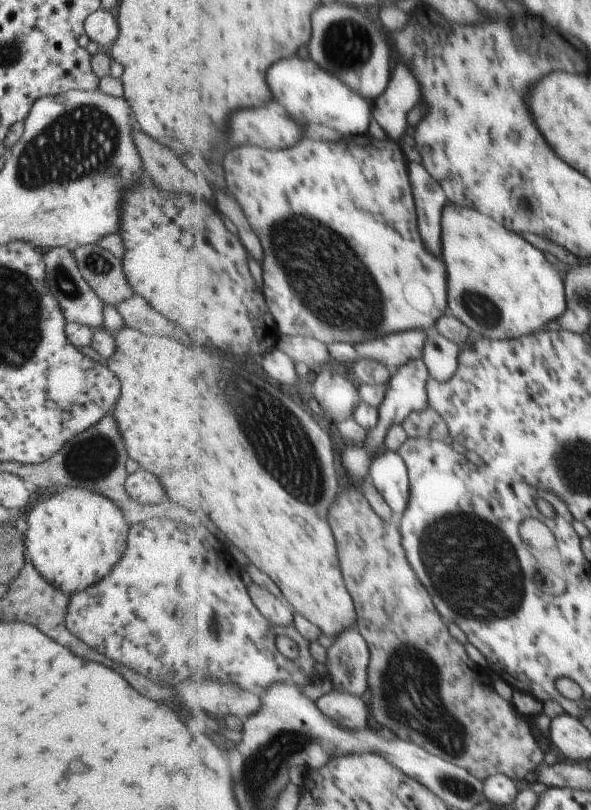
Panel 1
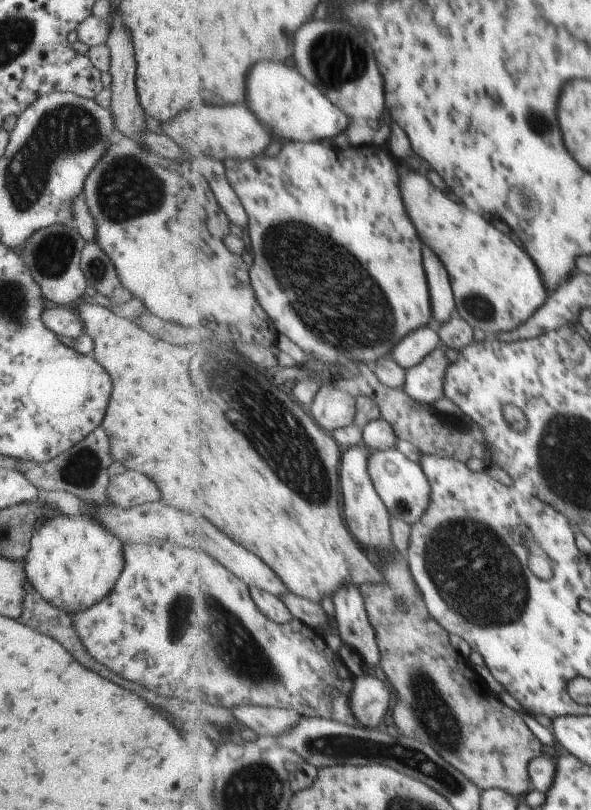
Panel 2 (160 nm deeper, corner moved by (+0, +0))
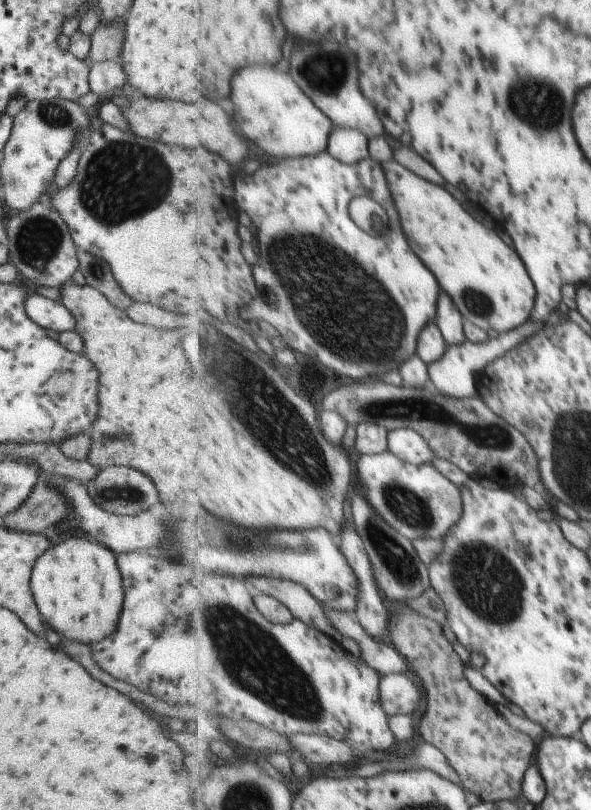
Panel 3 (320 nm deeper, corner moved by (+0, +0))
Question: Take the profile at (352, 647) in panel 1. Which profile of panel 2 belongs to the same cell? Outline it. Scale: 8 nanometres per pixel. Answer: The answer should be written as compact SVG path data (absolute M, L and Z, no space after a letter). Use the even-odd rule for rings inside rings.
M359 585L341 588L341 592L334 598L334 608L340 624L339 636L342 643L351 645L373 673L373 668L382 662L382 654Z

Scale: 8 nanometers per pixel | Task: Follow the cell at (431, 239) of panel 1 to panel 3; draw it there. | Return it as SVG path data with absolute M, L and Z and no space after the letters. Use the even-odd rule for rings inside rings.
M442 290L440 302L438 303L437 322L449 346L462 345L467 341L464 320L465 318L459 310L459 307L453 302L453 299Z

